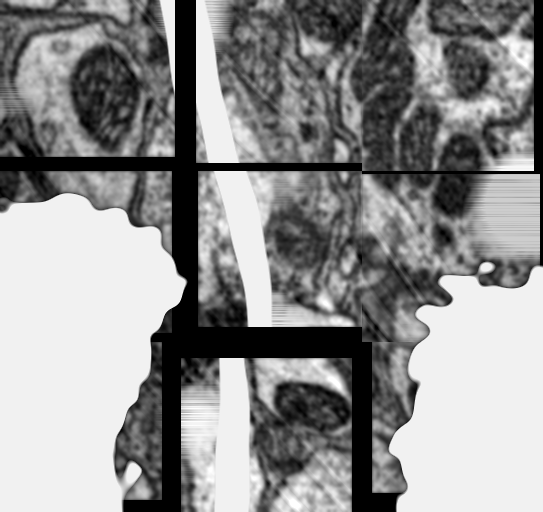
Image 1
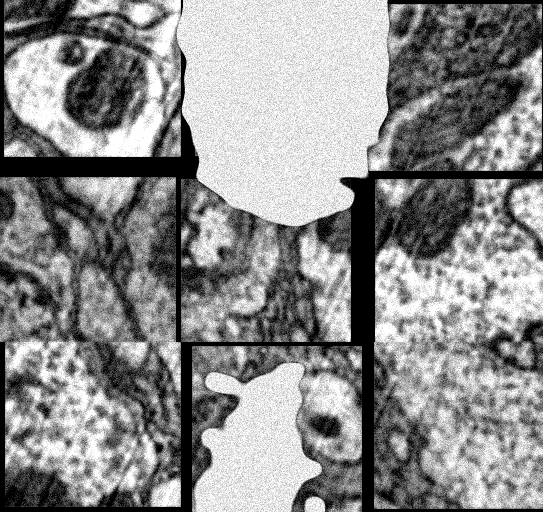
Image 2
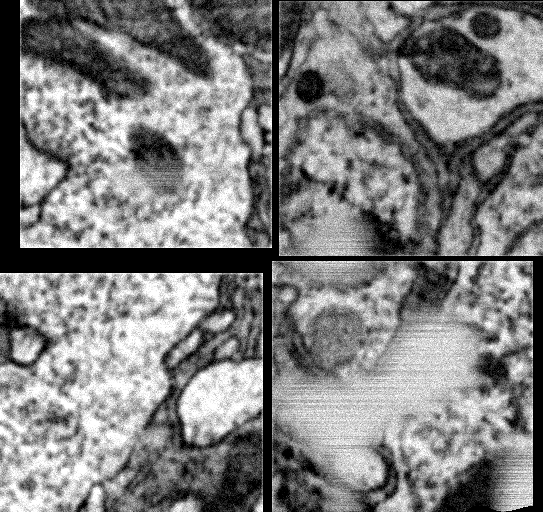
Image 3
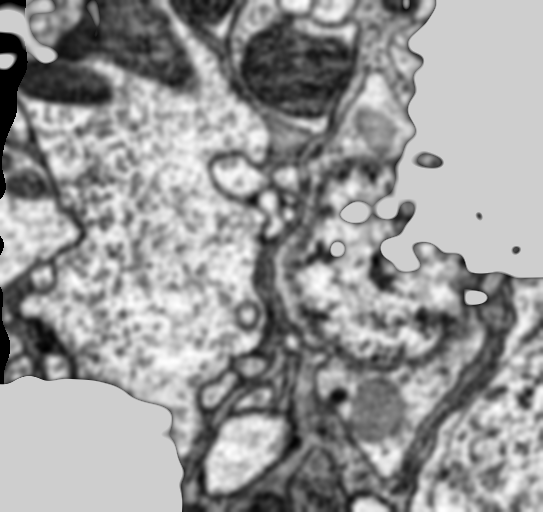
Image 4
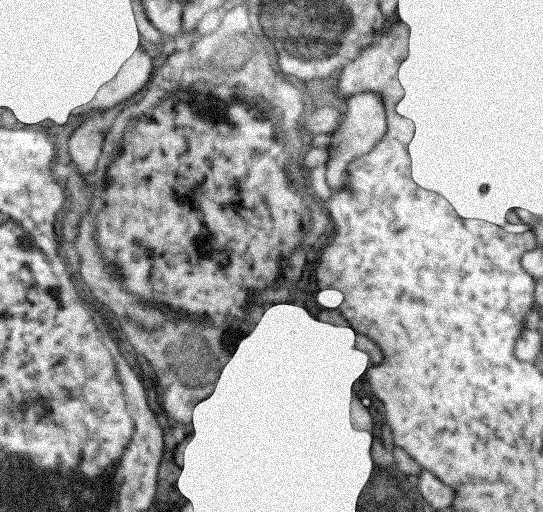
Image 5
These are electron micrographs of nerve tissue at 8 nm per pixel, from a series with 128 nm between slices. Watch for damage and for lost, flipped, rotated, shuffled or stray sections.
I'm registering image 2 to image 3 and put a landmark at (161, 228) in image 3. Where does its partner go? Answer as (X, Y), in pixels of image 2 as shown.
(424, 277)

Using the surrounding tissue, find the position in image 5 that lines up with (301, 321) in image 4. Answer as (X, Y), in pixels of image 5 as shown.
(275, 269)

